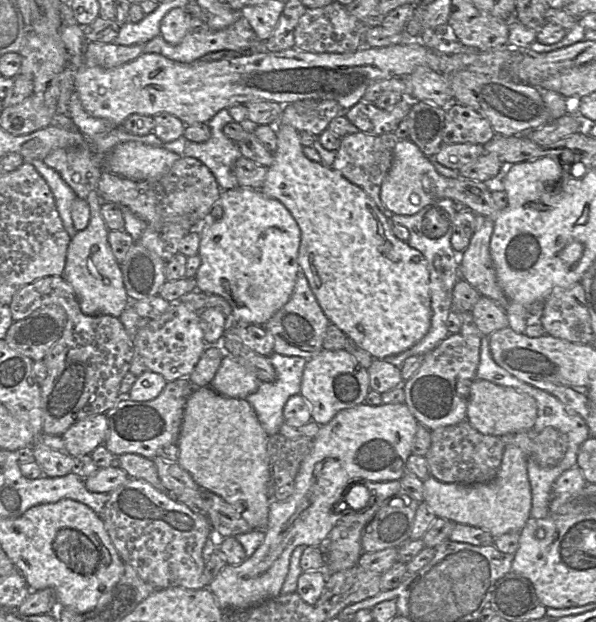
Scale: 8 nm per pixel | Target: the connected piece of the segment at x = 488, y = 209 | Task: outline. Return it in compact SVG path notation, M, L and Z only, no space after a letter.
M410 139L397 140L391 167L381 185L380 197L385 207L393 214L406 216L414 215L428 204L443 198L459 202L475 214L486 217L491 216L496 210L503 210L496 207L491 191L484 182L463 176L448 178L440 175L430 158L426 157Z

